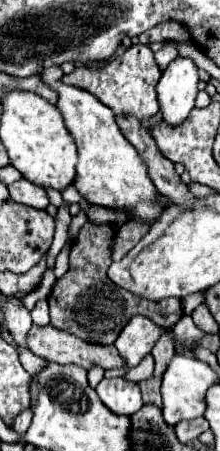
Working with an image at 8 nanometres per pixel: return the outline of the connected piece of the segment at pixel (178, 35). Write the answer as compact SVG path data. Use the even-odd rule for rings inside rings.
M164 21L164 23L158 23L156 27L152 27L150 31L144 31L138 41L140 43L152 43L152 41L166 41L166 39L174 39L174 41L192 41L192 33L188 27L184 27L182 23L178 21Z

